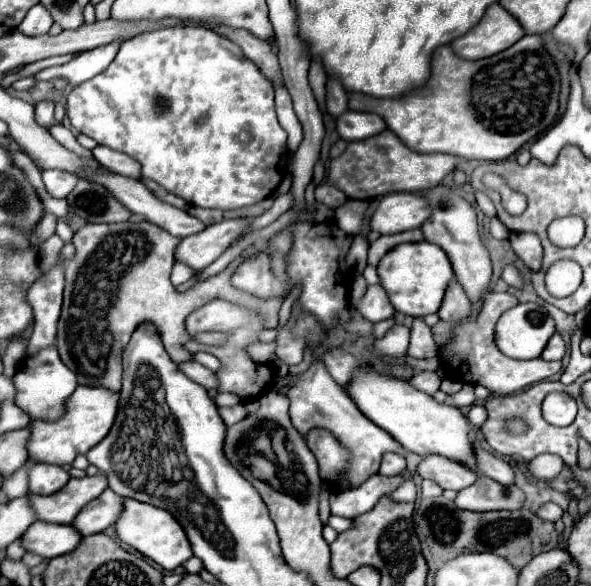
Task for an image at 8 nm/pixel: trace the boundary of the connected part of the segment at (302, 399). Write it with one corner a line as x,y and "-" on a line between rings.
317,360
309,366
307,372
299,374
297,378
293,376
283,376
283,378
275,378
273,384
285,386
285,396
289,398
291,406
289,406
289,414
291,414
291,422
295,422
295,428
305,436
311,428
321,426
325,430
329,430
351,454
353,454
353,462
351,462
351,470
347,472
347,480
351,480
353,486
361,486
369,476
379,472
381,466
381,458
387,452
395,452
405,456
405,448
385,430
381,430
377,424
373,424
367,416
361,414
361,410
355,406
355,402
349,398
349,394
329,376
329,372
323,368
323,364

